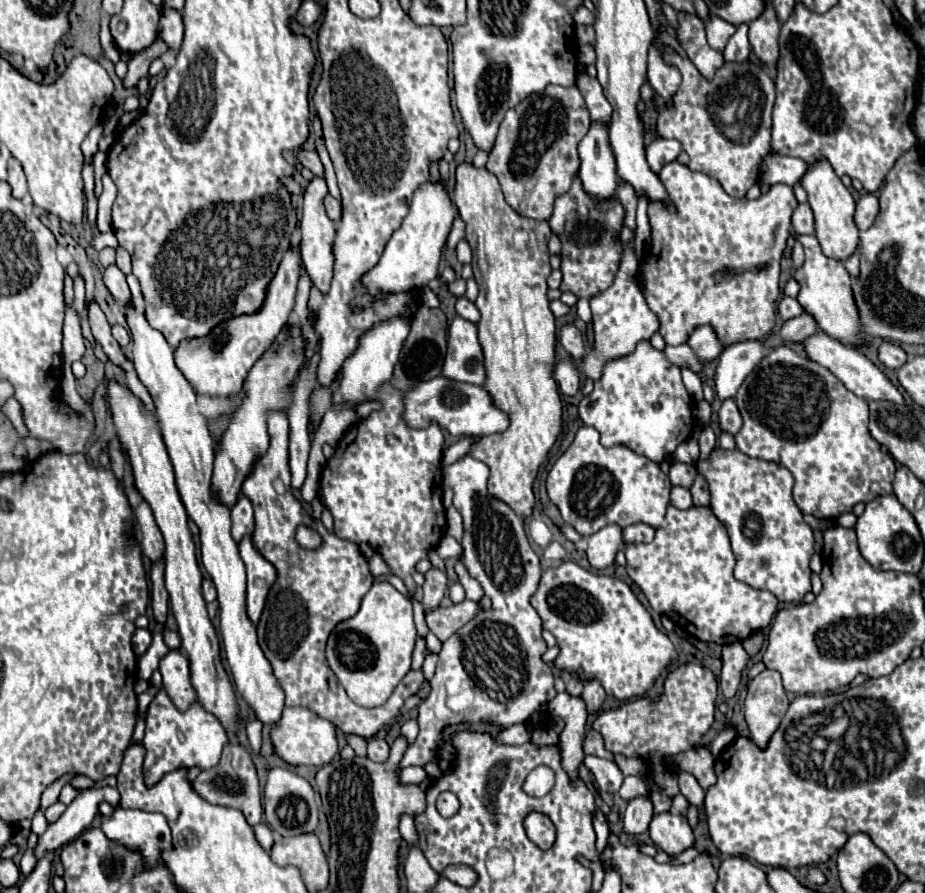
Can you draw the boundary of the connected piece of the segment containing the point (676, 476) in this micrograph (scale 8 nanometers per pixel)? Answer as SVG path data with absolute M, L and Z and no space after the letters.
M673 462L669 468L669 478L673 486L683 486L683 488L691 488L693 480L697 476L697 470L693 464L681 464L681 462Z

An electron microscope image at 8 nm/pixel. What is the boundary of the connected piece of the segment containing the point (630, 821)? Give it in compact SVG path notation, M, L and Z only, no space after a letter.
M647 794L629 800L629 806L627 806L625 814L623 814L625 830L629 834L645 832L649 822L651 822L651 816L653 816L653 802L651 802L651 798Z

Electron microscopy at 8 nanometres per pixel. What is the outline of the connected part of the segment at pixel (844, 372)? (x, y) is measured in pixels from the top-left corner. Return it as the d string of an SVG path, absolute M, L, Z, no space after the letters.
M825 332L813 334L803 344L805 344L807 356L813 362L827 368L833 376L837 376L845 384L845 388L851 390L855 396L865 398L865 400L889 400L889 402L895 402L895 404L905 404L903 394L899 392L899 388L895 384L891 384L891 380L857 346L843 344L843 342L839 342L839 340L831 338L831 336L827 336Z

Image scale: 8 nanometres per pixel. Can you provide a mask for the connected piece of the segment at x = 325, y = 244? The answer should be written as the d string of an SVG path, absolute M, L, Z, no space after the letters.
M313 178L307 186L305 192L305 202L303 202L303 218L301 218L301 256L303 256L303 264L305 264L305 272L311 280L311 284L327 294L331 276L333 276L333 240L335 240L335 224L331 222L331 218L325 214L325 206L323 206L323 198L327 196L327 184L323 178Z

